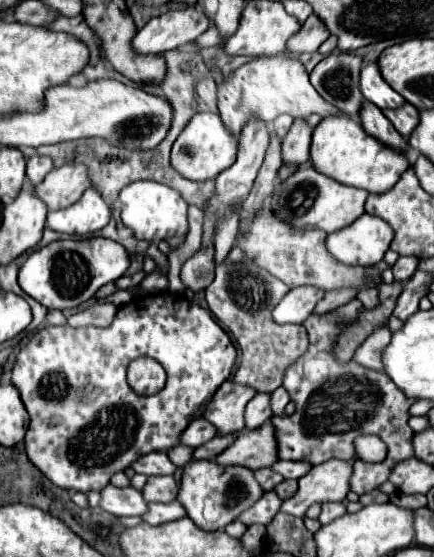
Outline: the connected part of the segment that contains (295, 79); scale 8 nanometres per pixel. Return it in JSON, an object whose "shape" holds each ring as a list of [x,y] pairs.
{"shape":[[[287,53],[257,57],[235,69],[229,77],[221,81],[221,85],[217,85],[217,105],[221,119],[233,135],[241,133],[249,117],[257,117],[261,121],[271,123],[281,113],[289,113],[291,117],[309,117],[313,113],[329,117],[339,113],[333,105],[323,101],[323,97],[313,89],[303,63]]]}

